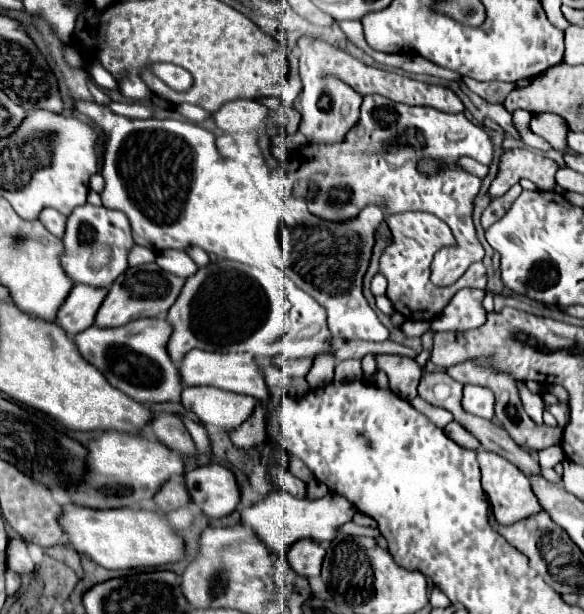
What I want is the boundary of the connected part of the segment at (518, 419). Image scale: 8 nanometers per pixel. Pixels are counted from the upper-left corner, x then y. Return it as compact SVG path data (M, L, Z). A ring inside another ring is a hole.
M471 360L467 362L461 362L461 364L455 364L455 366L449 366L445 370L451 378L455 378L457 382L461 384L479 384L479 386L487 386L493 390L495 394L495 416L497 420L501 422L501 426L509 432L509 436L519 444L519 446L525 446L529 450L543 450L547 446L553 446L553 444L559 444L561 442L561 428L559 426L547 426L547 424L535 424L527 412L523 410L523 404L521 404L521 398L519 398L519 390L517 390L517 382L513 376L509 376L509 372L497 372L493 368L485 368L485 366L479 366Z

